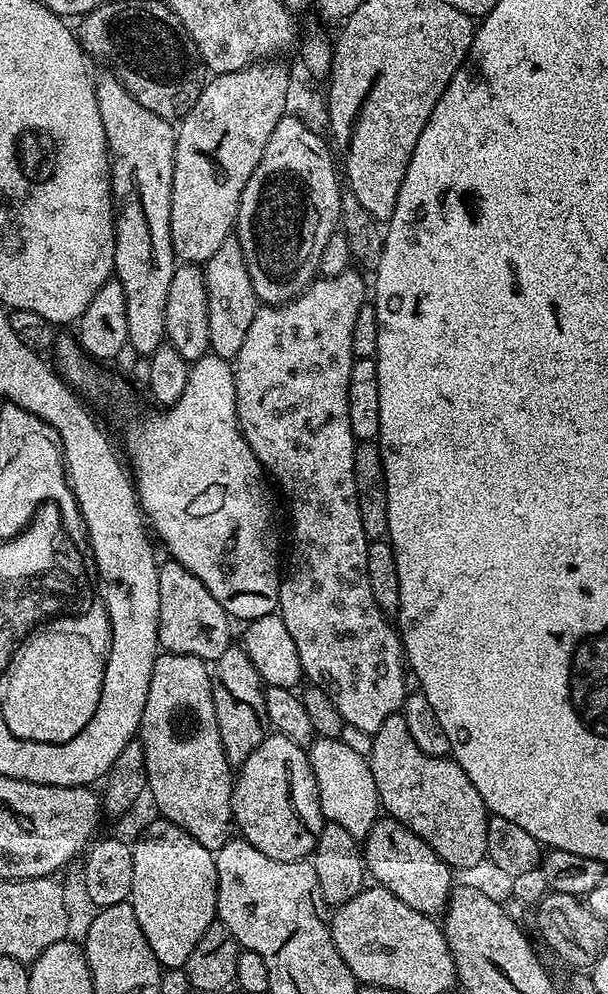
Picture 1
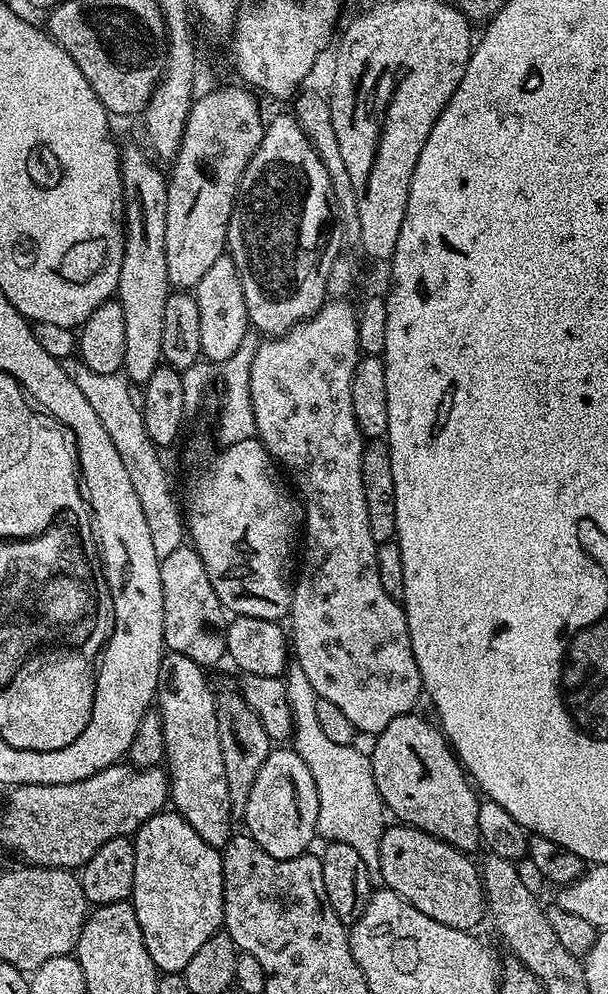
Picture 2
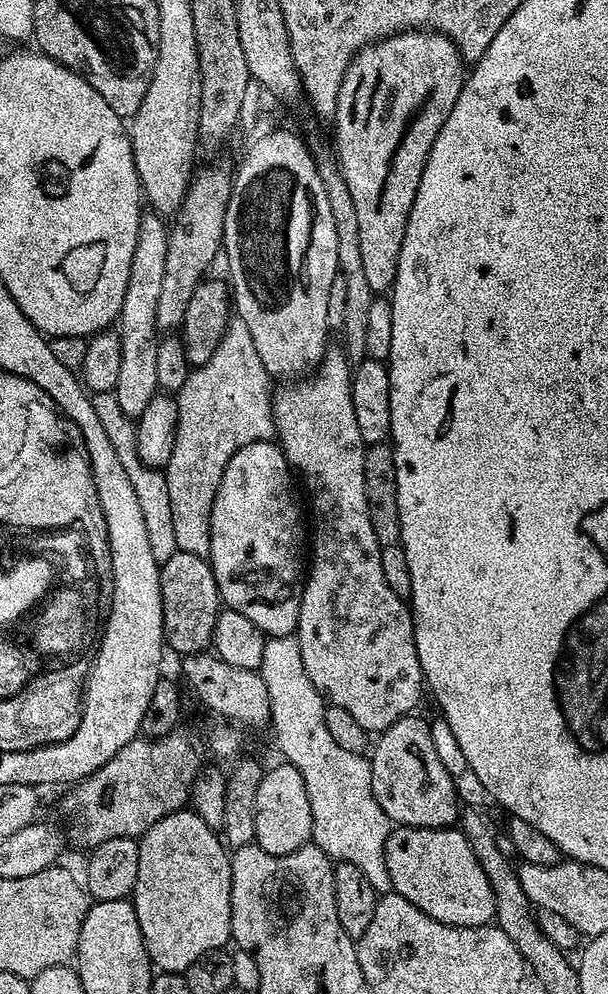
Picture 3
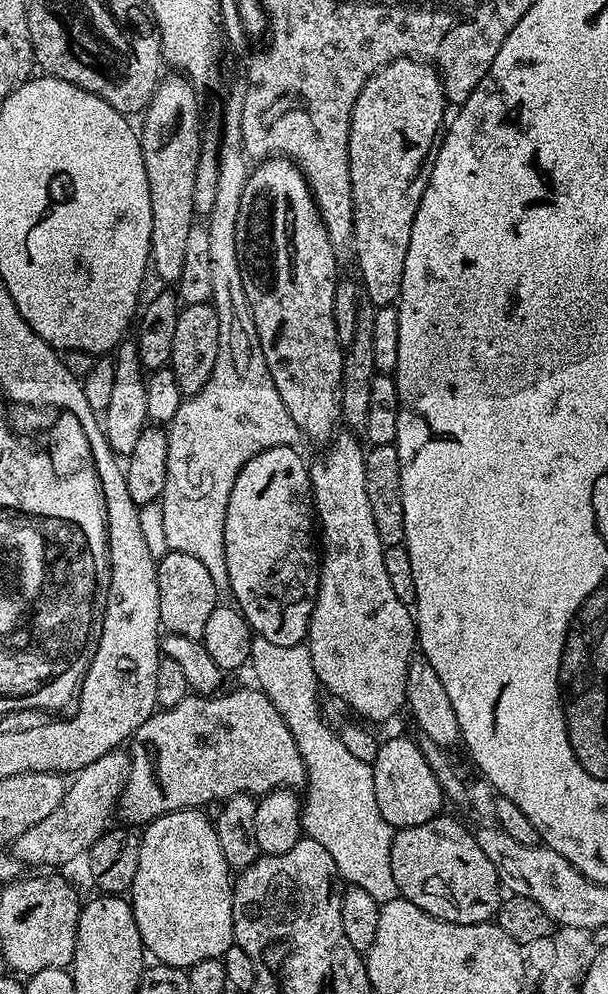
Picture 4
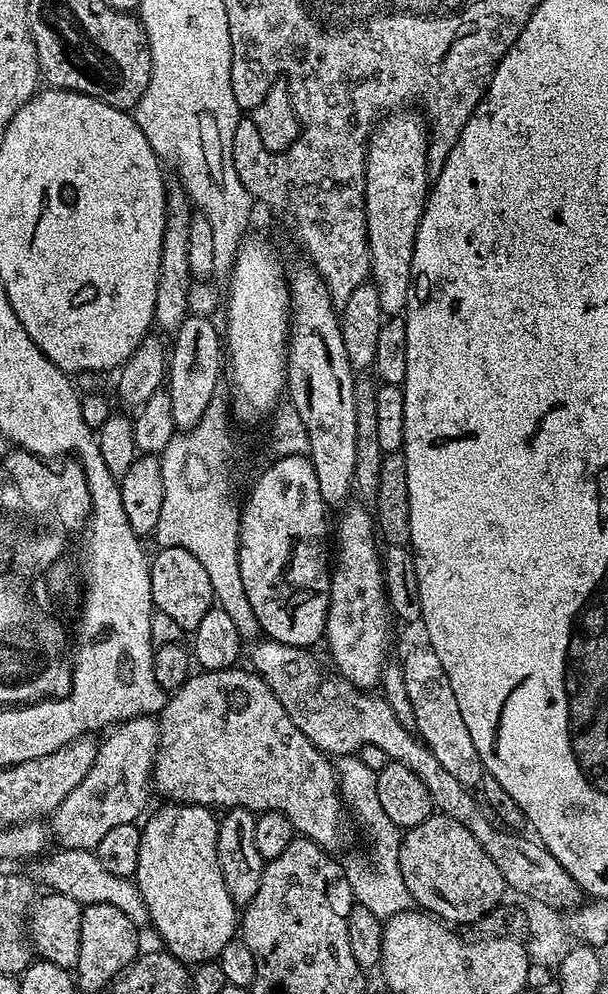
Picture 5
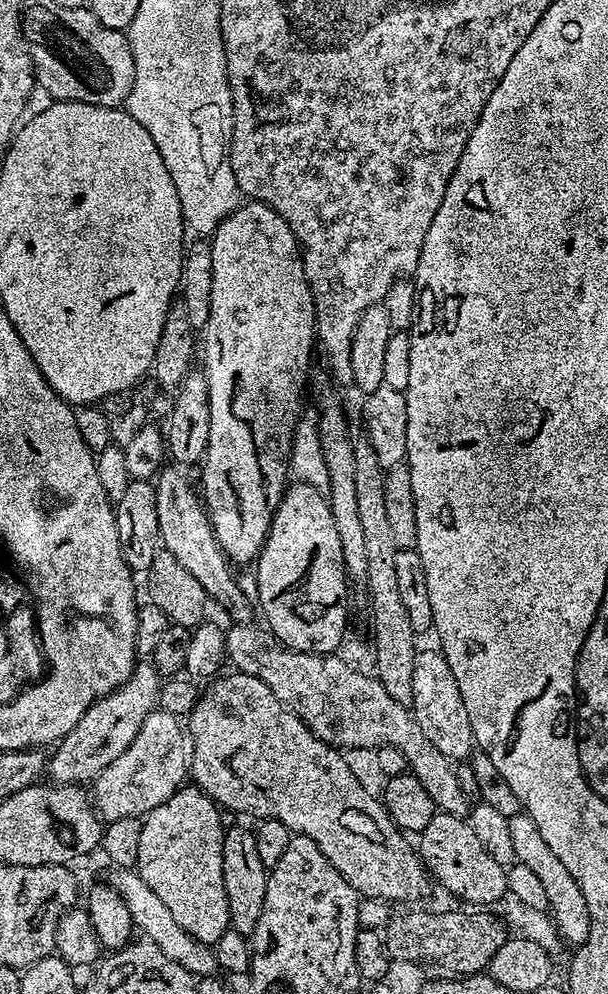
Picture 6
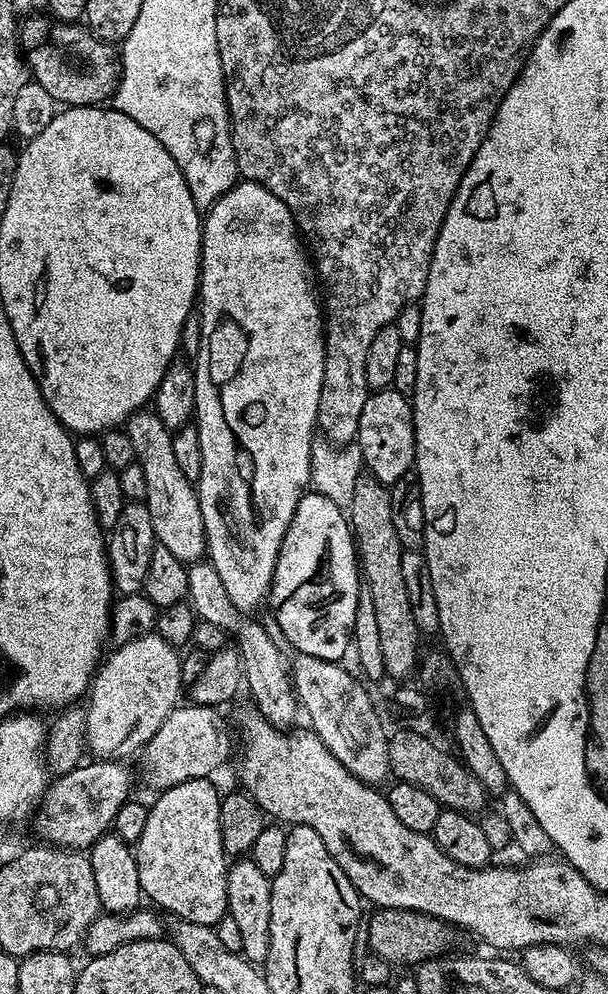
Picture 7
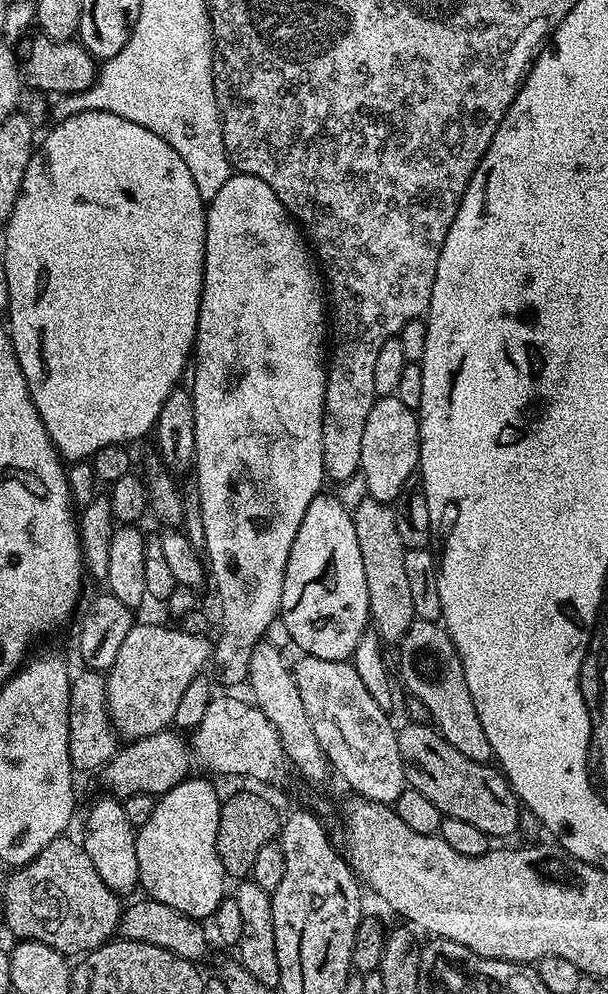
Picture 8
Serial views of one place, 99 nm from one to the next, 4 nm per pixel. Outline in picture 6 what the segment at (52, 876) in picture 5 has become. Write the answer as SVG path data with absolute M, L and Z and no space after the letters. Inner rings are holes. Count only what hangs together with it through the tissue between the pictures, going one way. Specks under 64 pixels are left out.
M113 867L111 871L112 873L106 876L107 883L116 888L120 897L126 902L133 925L139 931L141 928L144 931L141 933L151 940L154 946L158 946L158 950L162 950L166 958L174 958L178 966L182 966L197 978L213 975L217 971L215 951L209 945L198 942L198 938L186 934L186 930L182 930L178 922L174 922L174 914L170 914L170 909L162 902L162 898L158 898L158 894L154 894L154 890L150 890L150 886L142 882L140 873L135 868Z

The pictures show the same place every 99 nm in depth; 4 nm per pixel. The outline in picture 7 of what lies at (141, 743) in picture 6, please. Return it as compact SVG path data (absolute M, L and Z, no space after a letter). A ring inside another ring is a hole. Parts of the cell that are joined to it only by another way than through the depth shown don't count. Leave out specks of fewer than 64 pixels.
M185 703L177 706L162 726L158 734L142 749L144 756L144 780L155 790L173 788L187 780L202 780L211 777L215 768L220 768L228 760L228 732L224 720L216 708L204 704Z

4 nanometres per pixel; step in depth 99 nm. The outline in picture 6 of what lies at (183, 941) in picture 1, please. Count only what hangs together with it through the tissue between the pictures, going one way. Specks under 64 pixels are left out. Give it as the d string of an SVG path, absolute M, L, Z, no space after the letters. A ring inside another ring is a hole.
M195 786L181 787L162 806L143 817L142 839L138 845L138 862L136 871L140 873L142 882L162 898L162 902L174 914L174 922L186 930L198 942L214 946L224 932L229 931L228 899L222 882L222 846L226 824L220 821L221 809L215 800L211 800L200 788Z

